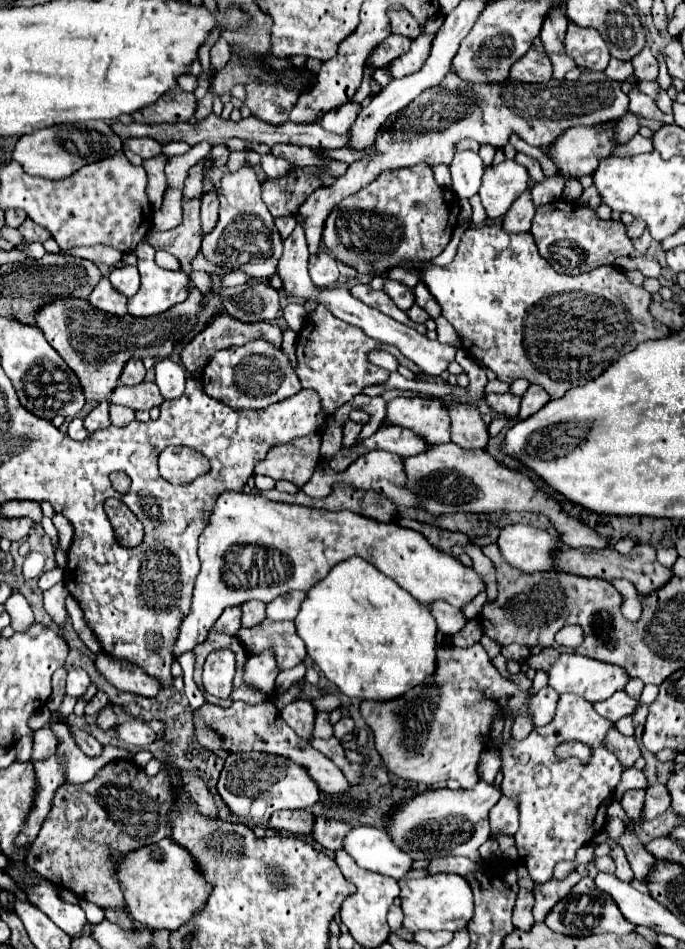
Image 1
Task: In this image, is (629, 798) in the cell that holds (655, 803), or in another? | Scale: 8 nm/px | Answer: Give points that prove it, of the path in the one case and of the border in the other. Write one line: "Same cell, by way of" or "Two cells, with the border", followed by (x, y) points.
Two cells, with the border (640, 822), (641, 817), (643, 817), (645, 791)

